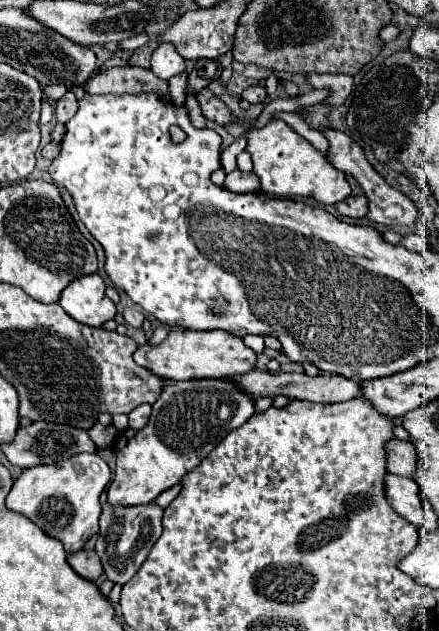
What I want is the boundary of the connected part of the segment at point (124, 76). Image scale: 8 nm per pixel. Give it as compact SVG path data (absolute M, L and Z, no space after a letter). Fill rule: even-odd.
M111 67L105 71L97 71L89 77L89 83L83 85L85 93L89 95L105 95L105 93L145 93L153 91L163 99L167 95L167 81L157 79L149 69L143 67Z

